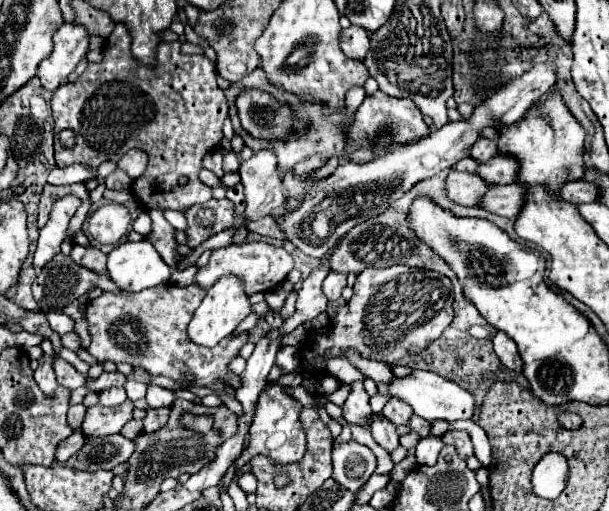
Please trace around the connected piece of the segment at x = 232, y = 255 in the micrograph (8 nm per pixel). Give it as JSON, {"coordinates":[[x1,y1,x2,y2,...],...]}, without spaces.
{"coordinates":[[251,241,251,243,229,245,229,247,211,251,209,263,205,267,197,269,197,275,195,275,193,283,207,291,223,275,235,275,237,279,243,279,243,287,245,287,247,295,267,293,269,289,273,289,275,285,285,281,285,277,291,269,293,269,293,257,283,247,275,247,275,245,269,245,269,243,263,243,263,241]]}

